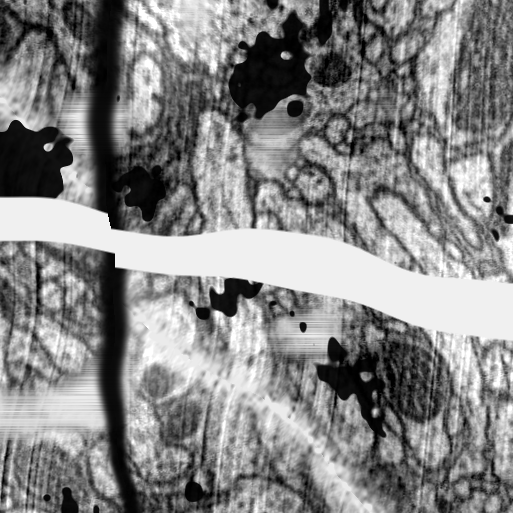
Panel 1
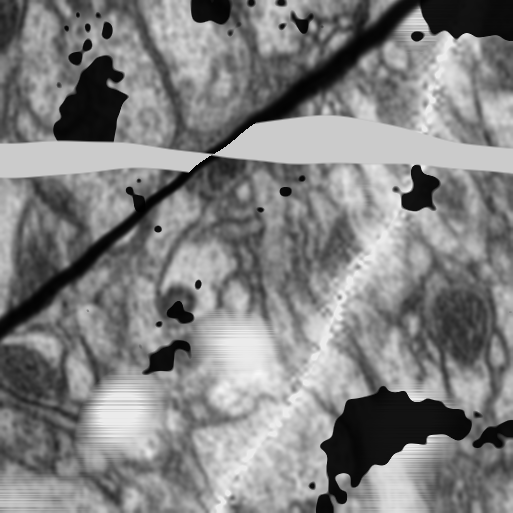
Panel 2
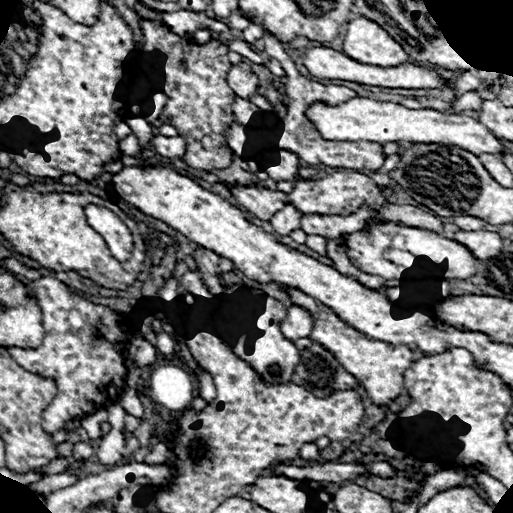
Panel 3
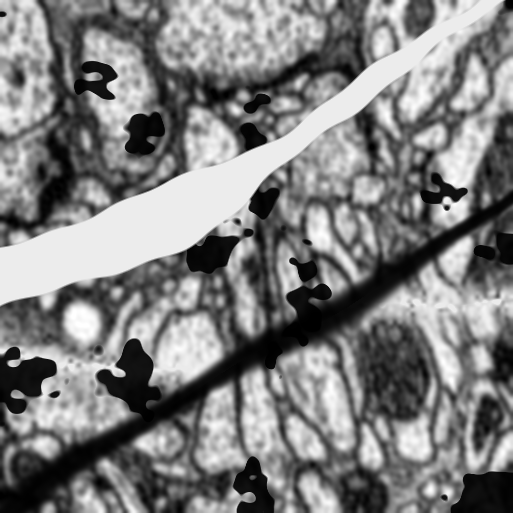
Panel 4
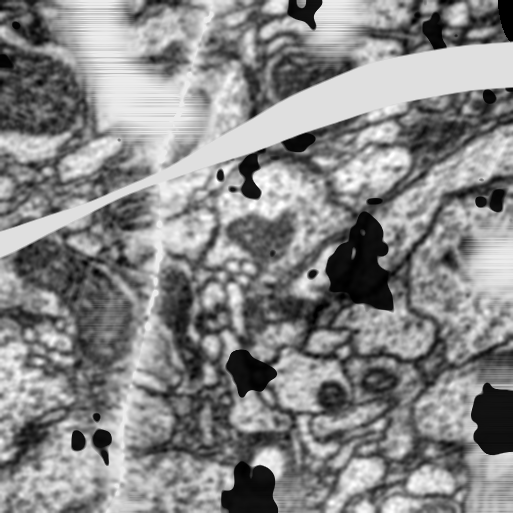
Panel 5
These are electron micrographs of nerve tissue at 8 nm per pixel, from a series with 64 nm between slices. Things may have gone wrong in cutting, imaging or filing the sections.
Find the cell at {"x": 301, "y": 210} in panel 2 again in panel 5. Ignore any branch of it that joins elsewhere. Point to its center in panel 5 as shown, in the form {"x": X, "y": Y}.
{"x": 213, "y": 296}

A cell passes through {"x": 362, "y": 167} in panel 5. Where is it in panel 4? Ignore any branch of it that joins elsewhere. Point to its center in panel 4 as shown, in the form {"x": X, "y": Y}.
{"x": 314, "y": 380}

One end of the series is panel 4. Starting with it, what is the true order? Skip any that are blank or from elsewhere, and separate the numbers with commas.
4, 3, 1, 2, 5

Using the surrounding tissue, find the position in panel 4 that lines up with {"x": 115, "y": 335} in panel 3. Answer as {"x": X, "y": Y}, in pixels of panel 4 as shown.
{"x": 65, "y": 195}

